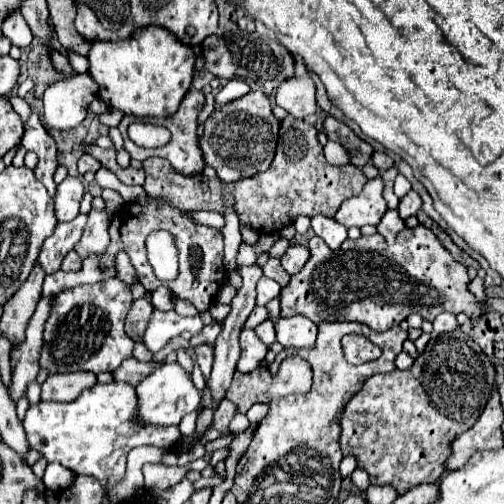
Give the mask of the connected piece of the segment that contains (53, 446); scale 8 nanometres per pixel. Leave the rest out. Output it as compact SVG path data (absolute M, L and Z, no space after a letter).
M126 382L94 384L68 404L32 404L24 418L24 430L30 446L38 450L46 458L46 462L58 462L76 474L88 474L96 478L104 490L110 490L122 480L126 472L126 456L134 446L150 444L166 450L178 448L178 426L136 426L132 422L134 410L134 386Z

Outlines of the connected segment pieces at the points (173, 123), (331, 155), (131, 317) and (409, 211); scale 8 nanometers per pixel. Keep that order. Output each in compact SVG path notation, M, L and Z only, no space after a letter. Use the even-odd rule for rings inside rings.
M190 90L190 92L186 94L186 98L182 100L182 106L176 110L174 118L148 119L152 124L166 126L166 128L170 130L170 134L172 134L172 138L170 138L170 142L168 142L166 146L154 148L154 150L152 150L152 148L140 148L140 146L136 146L134 142L130 142L130 138L128 138L128 134L126 134L126 128L128 128L128 124L132 124L139 119L134 116L125 115L124 118L122 118L122 122L118 124L118 130L120 130L122 136L124 136L124 150L126 150L132 158L136 158L136 160L146 160L146 158L150 158L150 156L162 156L162 158L166 158L178 172L182 172L182 174L198 174L198 172L204 168L202 150L200 150L200 146L198 146L198 136L196 136L196 118L198 118L198 112L202 110L202 104L204 104L202 92Z
M328 142L328 144L324 146L324 156L326 156L326 160L328 160L330 164L334 164L334 166L344 166L344 164L348 164L348 152L344 150L344 146L340 146L340 144L336 144L336 142Z
M134 300L132 310L126 318L126 334L134 342L142 340L142 336L146 332L146 326L150 322L150 314L152 314L152 304L148 300Z
M410 190L404 198L400 198L400 204L398 204L398 214L400 214L400 218L414 216L414 214L420 210L420 204L422 204L420 196L418 196L414 190Z

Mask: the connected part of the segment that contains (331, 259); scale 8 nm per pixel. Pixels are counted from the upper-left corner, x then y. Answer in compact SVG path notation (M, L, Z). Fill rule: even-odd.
M426 226L404 228L402 232L398 232L394 244L386 244L386 240L380 234L374 234L362 236L356 242L346 240L338 250L330 250L318 236L314 236L308 242L308 250L310 260L298 274L290 278L290 284L282 288L282 318L304 314L314 324L334 320L358 320L368 324L372 330L390 330L390 326L398 326L410 314L420 314L424 320L432 322L440 312L464 312L470 320L478 320L488 310L486 304L478 302L476 296L468 290L470 276L466 272L466 266L456 262L442 248L434 232Z

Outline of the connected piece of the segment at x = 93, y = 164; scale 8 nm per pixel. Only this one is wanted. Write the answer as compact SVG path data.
M84 154L80 160L78 160L78 172L84 174L84 172L96 172L100 168L100 162L96 158L92 158L90 154Z

